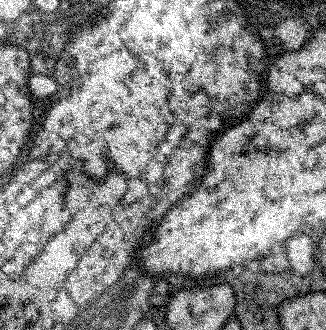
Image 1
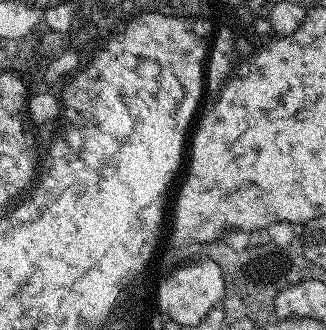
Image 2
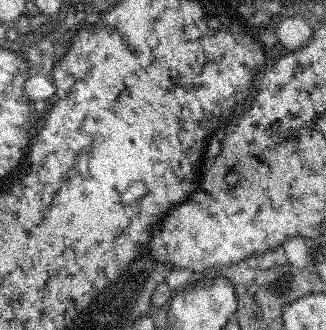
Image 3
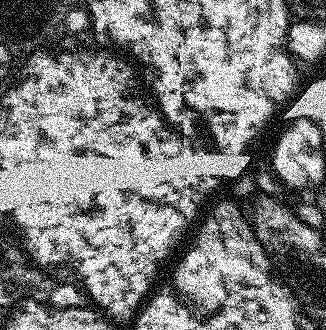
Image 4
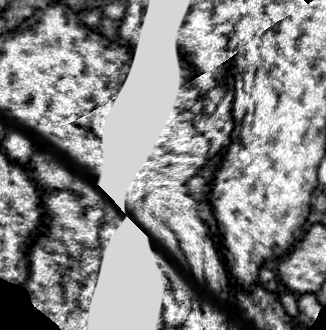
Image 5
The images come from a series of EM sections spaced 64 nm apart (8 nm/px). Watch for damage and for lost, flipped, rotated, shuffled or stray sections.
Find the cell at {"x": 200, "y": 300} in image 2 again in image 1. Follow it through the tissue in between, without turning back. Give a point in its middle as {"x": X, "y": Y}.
{"x": 197, "y": 314}

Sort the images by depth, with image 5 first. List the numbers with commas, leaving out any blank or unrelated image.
5, 4, 1, 3, 2

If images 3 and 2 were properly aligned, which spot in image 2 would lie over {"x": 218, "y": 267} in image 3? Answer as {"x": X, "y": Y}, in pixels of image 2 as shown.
{"x": 201, "y": 250}

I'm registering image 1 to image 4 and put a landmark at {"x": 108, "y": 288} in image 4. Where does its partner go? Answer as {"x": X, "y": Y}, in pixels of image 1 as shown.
{"x": 62, "y": 122}

